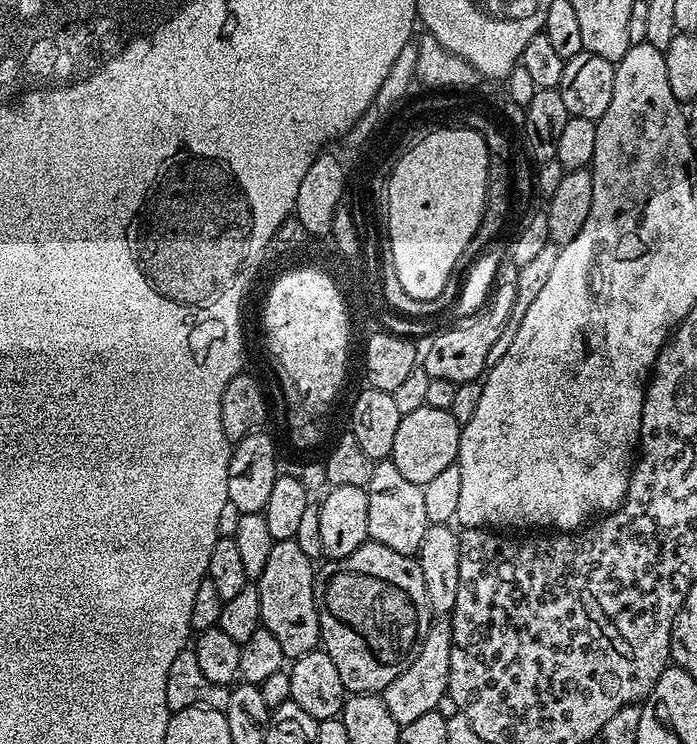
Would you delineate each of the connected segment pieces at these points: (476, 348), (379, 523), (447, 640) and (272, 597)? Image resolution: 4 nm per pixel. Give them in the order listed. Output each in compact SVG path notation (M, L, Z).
M504 262L497 270L495 287L488 295L488 300L476 312L469 316L461 316L453 328L440 332L428 344L428 349L423 349L422 366L426 374L432 378L447 378L455 384L479 381L485 375L490 349L494 342L501 336L502 328L510 318L514 298L517 293L519 267L511 262Z
M389 458L376 461L374 478L370 478L367 490L370 502L369 541L390 546L390 550L398 550L398 554L416 556L426 538L426 530L429 526L423 487L409 482L406 474L402 474L402 470L398 470L398 466L394 466L394 462Z
M436 618L426 634L426 642L422 642L422 650L390 686L382 693L386 708L394 722L406 725L420 717L437 711L445 703L450 682L450 650L452 649L452 622L448 618Z
M296 539L275 542L258 583L262 598L261 625L268 628L274 638L278 638L285 657L295 658L317 651L320 644L320 619L316 609L314 560L306 556Z

